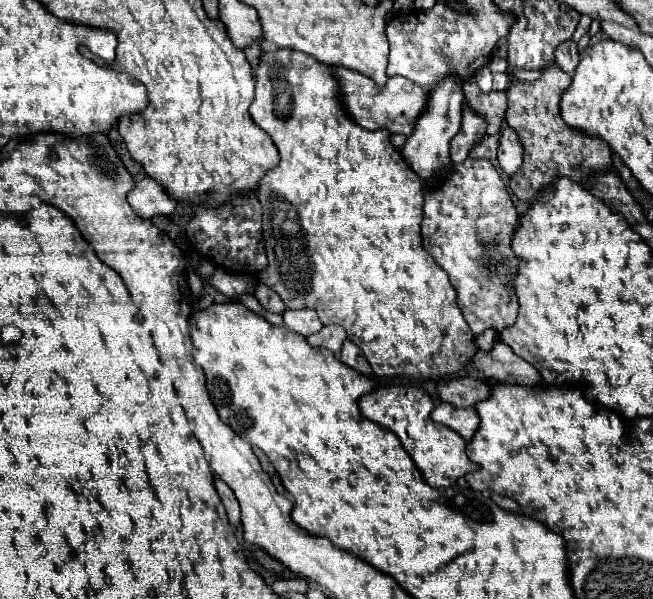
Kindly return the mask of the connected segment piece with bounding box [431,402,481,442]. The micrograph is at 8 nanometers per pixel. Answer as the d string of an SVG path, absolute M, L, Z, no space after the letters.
M441 402L433 412L431 418L439 424L445 424L449 428L453 428L457 434L461 434L467 442L471 442L473 434L477 432L481 418L475 412L475 408L455 408L447 402Z

